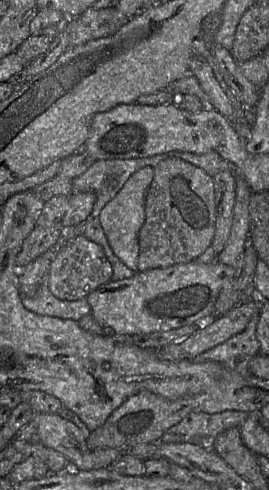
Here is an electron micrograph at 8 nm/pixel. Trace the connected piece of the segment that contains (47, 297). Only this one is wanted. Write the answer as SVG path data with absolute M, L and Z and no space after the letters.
M48 280L43 281L33 297L20 295L20 299L25 309L39 315L78 321L83 316L91 314L86 297L75 301L56 298L49 289Z

